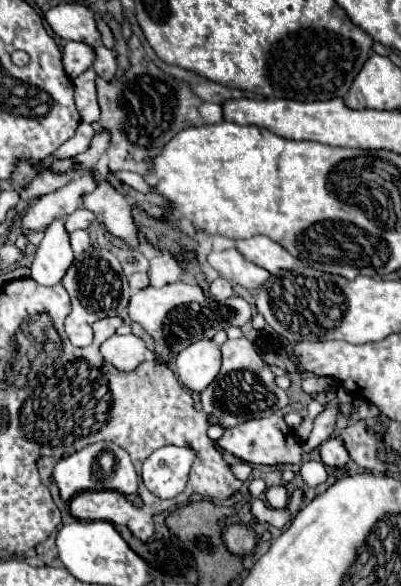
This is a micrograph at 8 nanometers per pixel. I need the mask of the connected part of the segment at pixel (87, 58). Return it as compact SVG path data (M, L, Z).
M65 42L63 48L63 68L65 68L65 74L73 80L77 78L81 72L85 72L95 56L93 56L93 48L87 46L87 44L81 44L81 42Z

